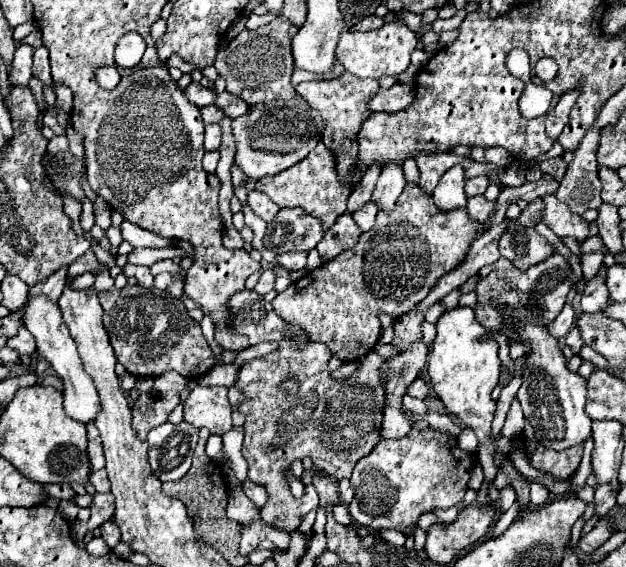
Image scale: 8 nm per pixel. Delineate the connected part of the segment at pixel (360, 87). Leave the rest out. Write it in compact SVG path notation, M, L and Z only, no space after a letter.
M344 73L340 77L334 79L326 79L326 81L310 81L310 83L302 83L296 87L298 95L304 97L314 109L320 109L326 129L324 129L324 137L322 143L332 149L332 153L336 153L336 161L338 161L338 173L342 181L348 181L348 173L352 173L352 161L356 161L356 133L360 131L360 121L364 121L364 117L368 117L368 101L372 99L372 95L376 95L380 89L378 81L364 81L352 73Z

